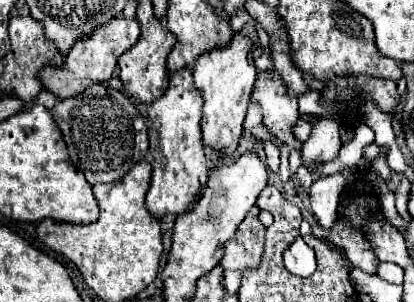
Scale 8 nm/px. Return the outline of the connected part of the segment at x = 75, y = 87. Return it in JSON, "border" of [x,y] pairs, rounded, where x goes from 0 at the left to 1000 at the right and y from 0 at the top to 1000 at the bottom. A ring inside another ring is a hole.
{"border":[[[280,53],[266,73],[246,79],[242,93],[232,93],[222,113],[213,113],[208,126],[188,132],[174,166],[159,185],[159,205],[150,219],[126,219],[111,212],[97,232],[97,265],[111,291],[121,291],[121,305],[140,311],[140,325],[164,325],[169,311],[193,311],[203,298],[203,265],[227,265],[227,272],[251,272],[261,265],[275,232],[280,232],[280,205],[285,185],[300,179],[304,166],[314,166],[329,132],[338,119],[338,86],[329,60],[300,60],[300,53]]]}

